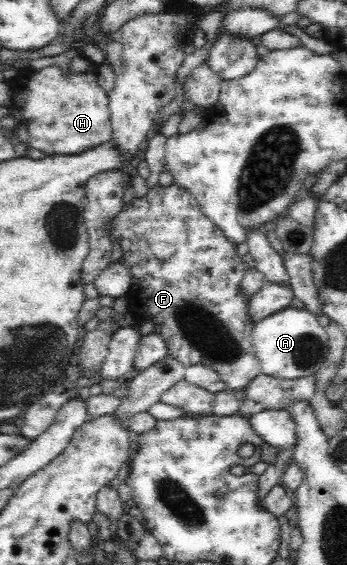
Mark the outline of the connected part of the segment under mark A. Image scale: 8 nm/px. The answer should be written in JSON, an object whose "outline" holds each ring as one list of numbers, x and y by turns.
{"outline":[[288,307,257,321,251,343,261,374,278,380,296,380,312,376,322,368,329,351,329,336,324,320,308,309]]}

